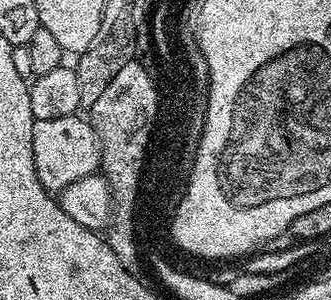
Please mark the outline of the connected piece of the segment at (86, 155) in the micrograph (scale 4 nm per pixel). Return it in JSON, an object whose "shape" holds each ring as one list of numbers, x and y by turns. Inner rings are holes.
{"shape":[[75,114,68,118,44,118,35,120,32,126,32,162,36,166,36,178,47,192,57,194,64,186,72,186,85,176,95,175,102,162,102,148,98,145,98,135,89,119]]}

